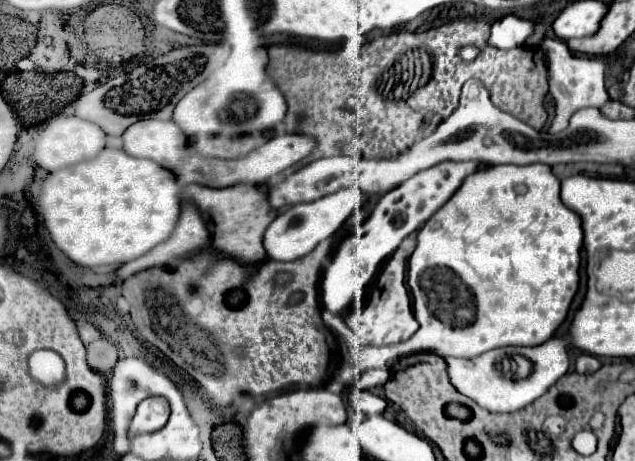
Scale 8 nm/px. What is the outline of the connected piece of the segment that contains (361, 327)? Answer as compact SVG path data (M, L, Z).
M413 232L409 238L405 238L403 244L395 250L395 254L391 256L391 260L387 264L387 270L375 282L375 292L377 294L373 294L373 298L365 306L365 310L361 314L349 314L345 318L347 326L365 342L365 346L399 344L399 342L409 340L417 332L417 328L419 328L419 324L417 324L417 320L413 316L413 310L411 310L411 300L407 296L407 288L403 284L407 258L415 250L415 236L417 236L417 232Z

